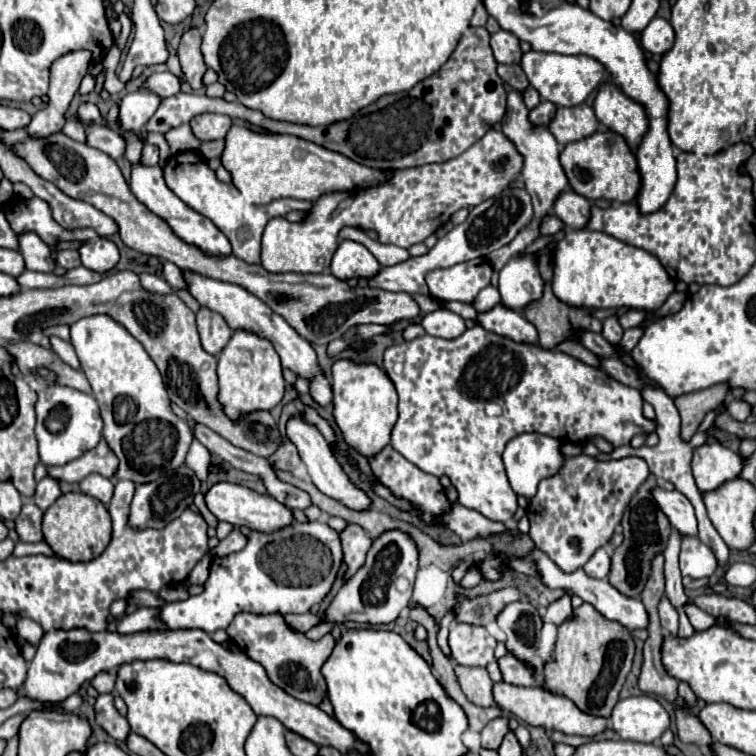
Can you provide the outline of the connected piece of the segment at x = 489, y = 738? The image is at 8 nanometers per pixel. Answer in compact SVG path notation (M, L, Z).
M504 714L504 716L494 718L494 720L490 720L490 722L486 724L486 728L482 730L482 746L484 746L484 748L496 750L496 748L500 746L502 738L510 732L508 720L510 720L510 718Z

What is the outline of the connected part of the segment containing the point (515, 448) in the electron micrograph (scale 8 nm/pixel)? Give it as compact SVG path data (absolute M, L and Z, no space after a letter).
M534 432L520 434L512 438L504 450L504 466L506 466L508 482L512 490L524 498L534 498L538 492L538 482L544 478L556 476L562 470L564 462L566 462L566 456L562 454L562 442L544 434L534 434Z

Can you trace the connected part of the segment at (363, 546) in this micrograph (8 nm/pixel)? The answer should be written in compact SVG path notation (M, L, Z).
M348 524L340 532L340 542L342 542L342 552L344 552L344 564L348 566L344 580L350 580L350 576L354 576L358 572L358 568L364 564L372 540L366 538L366 534L360 526Z

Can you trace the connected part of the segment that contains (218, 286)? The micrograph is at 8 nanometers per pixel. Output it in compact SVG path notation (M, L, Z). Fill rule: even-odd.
M184 270L182 272L184 276L184 282L190 290L190 294L206 308L218 312L224 316L224 320L228 322L228 326L232 330L252 330L268 340L272 340L280 360L282 360L282 366L284 368L290 368L296 376L300 378L306 378L310 380L310 396L314 398L316 404L320 406L328 406L332 404L332 384L326 376L326 372L322 370L320 362L318 362L318 356L312 348L312 344L308 340L304 340L280 314L276 314L266 302L262 302L260 298L256 298L254 294L250 294L246 288L238 286L238 284L228 284L228 282L222 282L222 280L214 280L214 278L206 278L202 274L196 274L196 272L190 272L190 270Z

